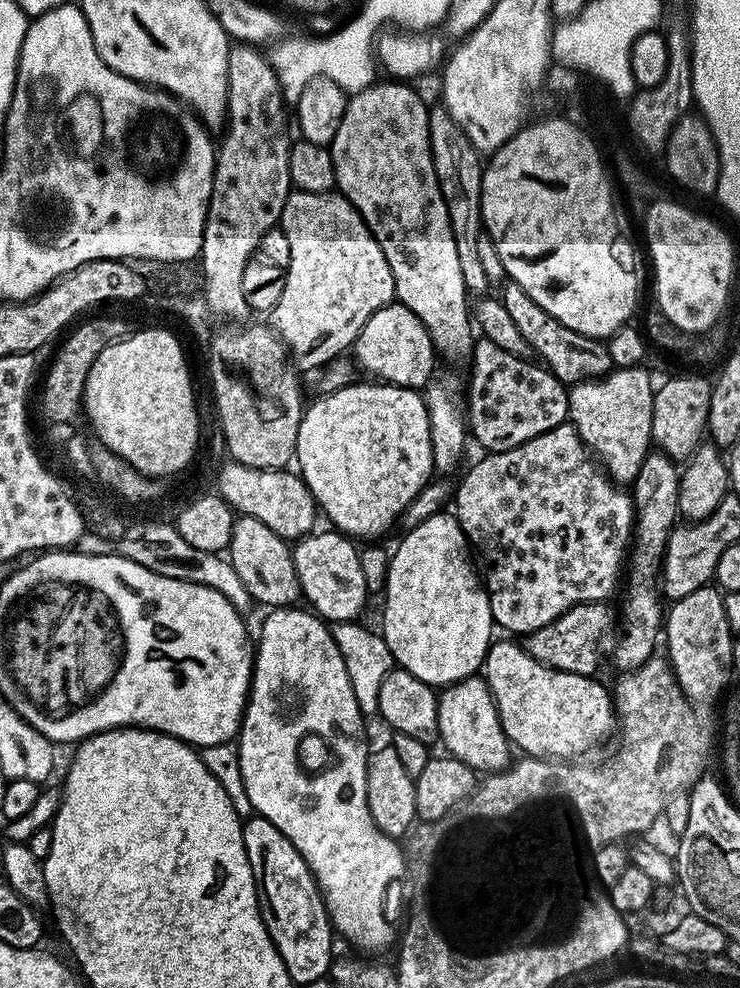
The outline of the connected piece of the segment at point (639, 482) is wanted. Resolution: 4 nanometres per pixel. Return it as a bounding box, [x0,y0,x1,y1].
[616,450,681,673]

